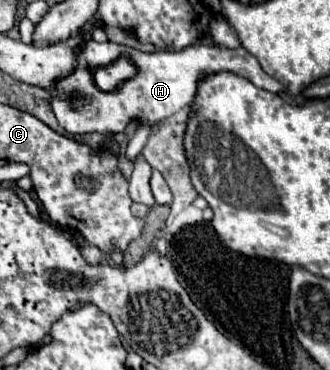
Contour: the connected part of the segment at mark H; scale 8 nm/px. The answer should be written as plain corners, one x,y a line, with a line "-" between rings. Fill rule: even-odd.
86,41
78,55
76,71
70,77
64,77
62,81
58,81
58,85
50,91
54,97
52,109
54,109
54,115
58,117
58,123
72,135
92,133
92,131
114,135
114,133
122,133
130,121
138,121
138,123
148,121
148,123
156,125
160,121
174,117
178,111
188,109
198,93
198,83
202,79
222,73
222,71
242,75
242,77
250,79
256,87
272,91
272,93
284,91
284,87
278,81
274,81
274,77
270,77
260,67
256,57
252,53
248,53
244,47
228,49
228,47
220,47
212,41
204,41
204,43
196,43
196,45
190,45
180,51
160,51
158,49
154,53
142,53
132,47
116,45
110,41
106,41
106,43
-
124,53
130,55
132,63
138,67
138,73
132,79
124,81
114,93
100,91
94,85
92,71
96,67
114,63

